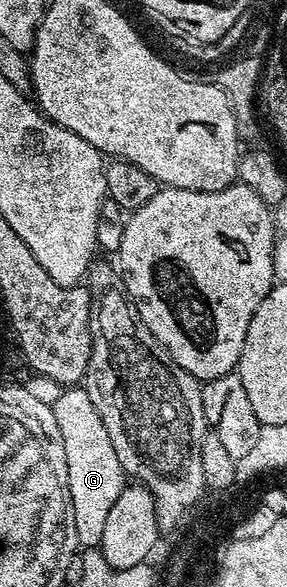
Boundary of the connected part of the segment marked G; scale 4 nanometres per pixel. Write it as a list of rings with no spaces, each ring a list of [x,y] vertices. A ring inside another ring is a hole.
[[[68,387],[61,393],[64,394],[56,402],[51,402],[50,412],[56,422],[57,433],[62,435],[62,447],[66,447],[66,471],[70,479],[76,540],[81,546],[96,547],[102,539],[110,507],[114,507],[114,499],[122,495],[126,474],[122,463],[118,463],[110,435],[106,435],[102,415],[98,415],[98,411],[94,411],[94,403],[90,403],[90,395],[86,395],[82,387]]]

